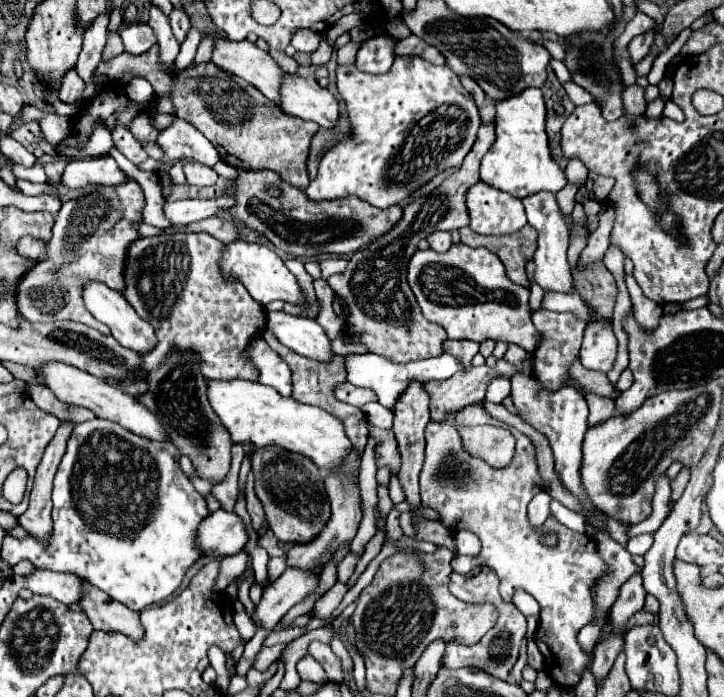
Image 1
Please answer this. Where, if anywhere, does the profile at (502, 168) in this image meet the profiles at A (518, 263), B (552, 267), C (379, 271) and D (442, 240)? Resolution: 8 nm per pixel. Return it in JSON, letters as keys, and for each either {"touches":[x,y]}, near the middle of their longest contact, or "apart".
{"A":"apart","B":{"touches":[539,191]},"C":{"touches":[486,153]},"D":"apart"}

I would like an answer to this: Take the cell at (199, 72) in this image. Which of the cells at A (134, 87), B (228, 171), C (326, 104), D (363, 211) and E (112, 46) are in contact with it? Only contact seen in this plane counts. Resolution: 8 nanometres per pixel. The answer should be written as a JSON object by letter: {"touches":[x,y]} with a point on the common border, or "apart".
{"A":{"touches":[148,81]},"B":{"touches":[228,163]},"C":{"touches":[299,117]},"D":{"touches":[273,171]},"E":{"touches":[114,57]}}

